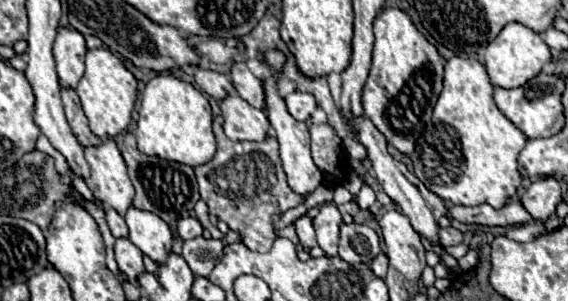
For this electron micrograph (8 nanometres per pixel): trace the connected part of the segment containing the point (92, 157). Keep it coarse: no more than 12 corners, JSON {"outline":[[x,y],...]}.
{"outline":[[112,140],[86,148],[88,188],[120,212],[132,206],[134,188]]}

